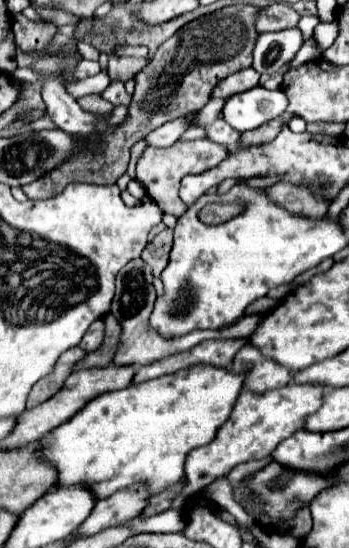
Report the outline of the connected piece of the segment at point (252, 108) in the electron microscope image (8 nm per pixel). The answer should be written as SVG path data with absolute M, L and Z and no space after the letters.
M256 86L252 90L230 96L222 114L234 130L248 132L278 118L286 110L286 104L288 100L282 90L266 90Z

